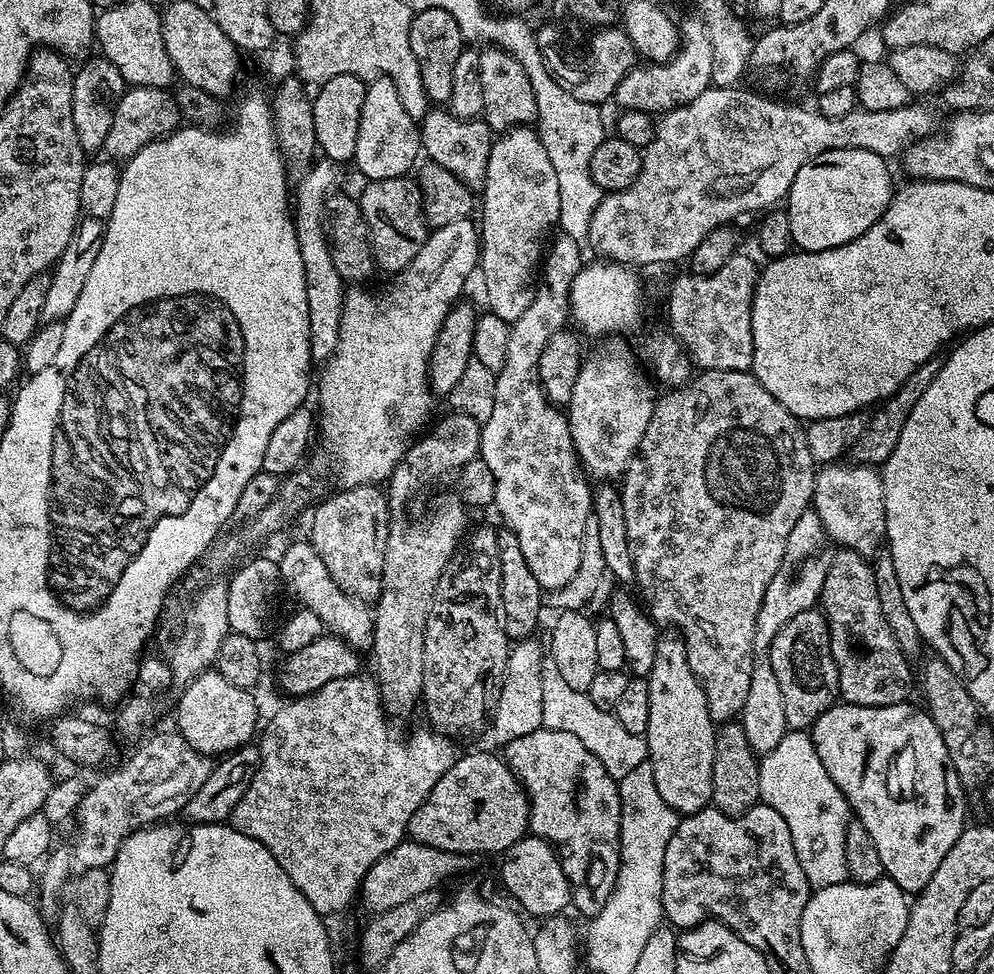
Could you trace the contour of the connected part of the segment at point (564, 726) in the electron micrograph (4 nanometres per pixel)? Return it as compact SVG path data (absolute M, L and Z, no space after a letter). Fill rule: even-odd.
M551 658L545 659L542 666L542 725L550 730L566 730L566 734L574 734L574 738L578 738L578 742L606 766L606 774L613 778L629 774L648 759L647 739L630 734L630 730L618 722L615 712L598 710L598 706L590 702L587 692L571 689Z

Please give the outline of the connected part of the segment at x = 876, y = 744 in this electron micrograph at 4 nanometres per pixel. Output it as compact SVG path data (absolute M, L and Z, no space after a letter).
M837 702L832 707L827 708L817 720L812 723L810 735L814 742L814 750L818 750L818 758L822 758L822 766L826 766L826 774L834 778L834 786L842 790L842 794L848 800L848 807L851 815L866 826L871 840L874 841L874 850L878 850L878 858L882 858L884 876L893 880L897 886L906 894L919 894L928 885L930 878L934 878L934 870L938 870L942 858L950 851L950 846L958 842L958 838L964 833L966 821L964 821L964 796L966 789L960 784L958 774L950 762L950 754L946 754L946 742L942 742L942 734L938 726L934 726L932 717L928 715L923 707L915 708L912 702L903 704L891 704L875 708L874 706L854 706Z

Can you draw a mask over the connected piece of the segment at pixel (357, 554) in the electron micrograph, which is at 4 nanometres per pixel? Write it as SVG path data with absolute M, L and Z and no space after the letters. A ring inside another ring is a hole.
M374 484L336 490L312 512L310 542L318 550L318 558L326 562L326 570L334 574L334 582L355 600L375 602L380 597L382 566L386 562L386 536L380 520L387 521L389 516L385 489Z

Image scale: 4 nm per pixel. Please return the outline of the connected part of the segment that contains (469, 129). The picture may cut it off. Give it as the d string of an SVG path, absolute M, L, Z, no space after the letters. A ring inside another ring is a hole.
M436 106L424 115L419 121L420 147L423 155L438 166L446 166L454 178L462 181L467 188L473 190L483 189L486 178L486 162L490 158L494 133L483 119L459 120L457 116Z

